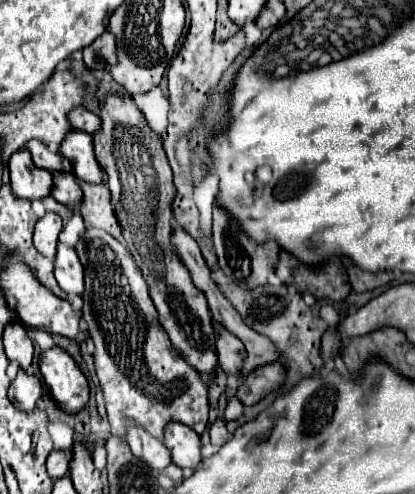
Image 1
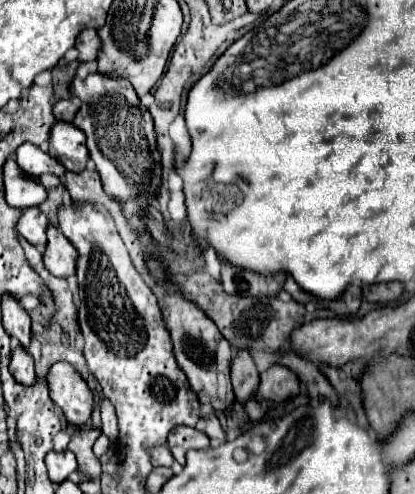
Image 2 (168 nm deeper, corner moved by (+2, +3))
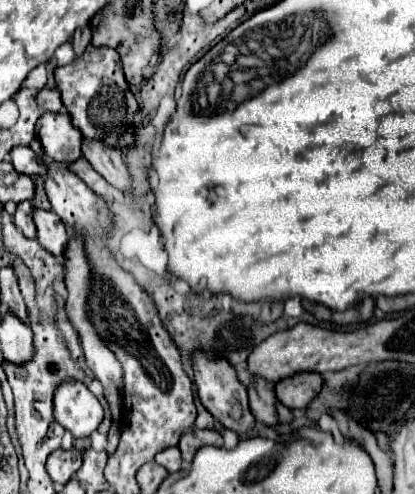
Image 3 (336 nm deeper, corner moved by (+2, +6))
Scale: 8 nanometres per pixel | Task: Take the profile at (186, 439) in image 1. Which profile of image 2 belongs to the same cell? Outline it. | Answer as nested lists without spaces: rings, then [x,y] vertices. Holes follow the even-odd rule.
[[[190,426],[174,428],[168,436],[168,448],[170,448],[170,452],[178,464],[184,464],[184,456],[188,450],[208,448],[208,446],[210,446],[210,438],[204,432],[190,428]]]

